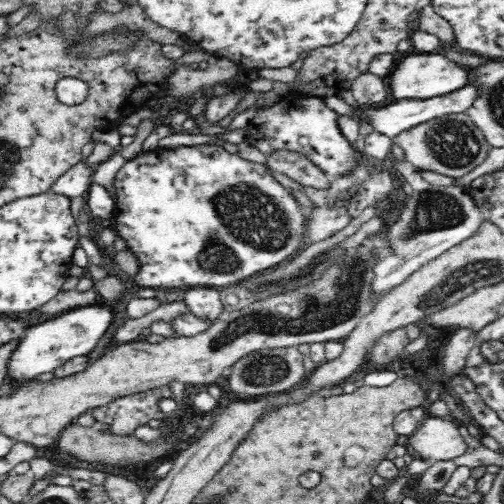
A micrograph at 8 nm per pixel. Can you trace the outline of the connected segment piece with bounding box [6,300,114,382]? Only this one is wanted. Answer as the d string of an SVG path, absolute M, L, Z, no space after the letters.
M100 301L60 312L56 317L28 327L10 356L7 381L27 381L38 374L53 372L54 368L75 356L88 355L104 338L114 320L114 312Z

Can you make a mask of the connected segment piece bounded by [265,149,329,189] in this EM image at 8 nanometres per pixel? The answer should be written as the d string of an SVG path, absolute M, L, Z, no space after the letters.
M272 151L267 154L265 165L270 170L282 172L304 187L321 189L329 185L329 176L322 172L320 167L314 165L303 154L294 151Z

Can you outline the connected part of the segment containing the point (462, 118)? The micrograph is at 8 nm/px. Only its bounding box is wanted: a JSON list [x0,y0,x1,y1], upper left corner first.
[393,112,490,178]

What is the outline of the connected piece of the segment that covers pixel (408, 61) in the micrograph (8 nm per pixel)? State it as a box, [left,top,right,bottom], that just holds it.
[387,52,470,101]

